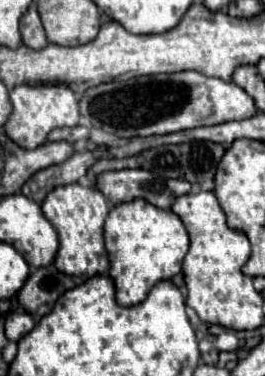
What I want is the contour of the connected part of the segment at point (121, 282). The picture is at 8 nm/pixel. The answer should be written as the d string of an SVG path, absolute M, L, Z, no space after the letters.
M133 200L133 202L125 202L115 206L107 220L105 220L105 248L109 254L109 276L115 282L115 300L119 306L135 306L141 304L149 290L161 282L161 280L169 280L175 274L181 272L181 262L189 250L189 236L187 230L183 226L183 222L179 220L177 214L173 214L171 210L159 210L151 204L147 204L145 200Z

